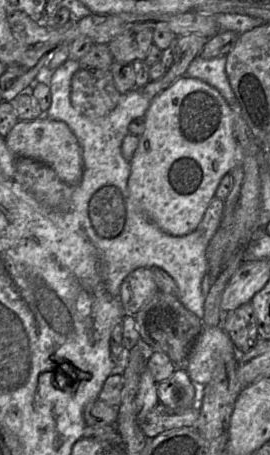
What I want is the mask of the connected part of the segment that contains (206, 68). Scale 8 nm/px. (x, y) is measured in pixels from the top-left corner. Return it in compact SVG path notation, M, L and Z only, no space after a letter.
M222 55L212 59L204 59L196 56L189 64L186 76L200 79L211 85L228 102L229 106L238 103L226 74L227 56Z

